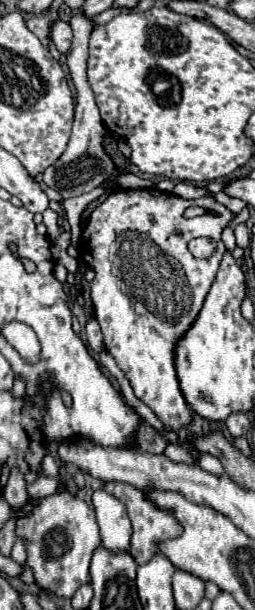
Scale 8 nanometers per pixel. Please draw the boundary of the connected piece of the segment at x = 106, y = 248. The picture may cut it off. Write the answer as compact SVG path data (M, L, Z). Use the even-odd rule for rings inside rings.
M133 189L133 191L117 191L109 195L103 203L99 203L89 217L89 223L83 227L79 253L83 261L95 271L95 279L91 281L91 301L95 319L103 331L105 349L115 357L121 371L131 381L135 395L145 401L155 415L165 423L167 429L181 429L193 421L193 413L181 393L177 371L175 371L175 349L179 339L189 331L191 323L197 319L207 291L215 279L219 269L219 259L223 257L223 241L221 231L229 225L233 213L219 205L213 197L201 199L181 199L173 193L163 193L159 189ZM187 207L203 207L207 213L201 217L185 219L183 211ZM195 237L215 239L217 249L207 259L195 259L187 243Z

